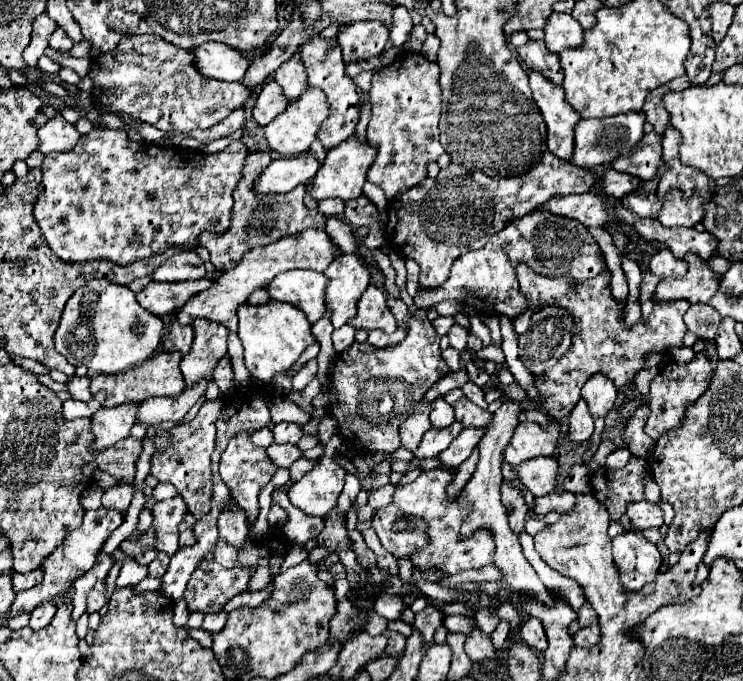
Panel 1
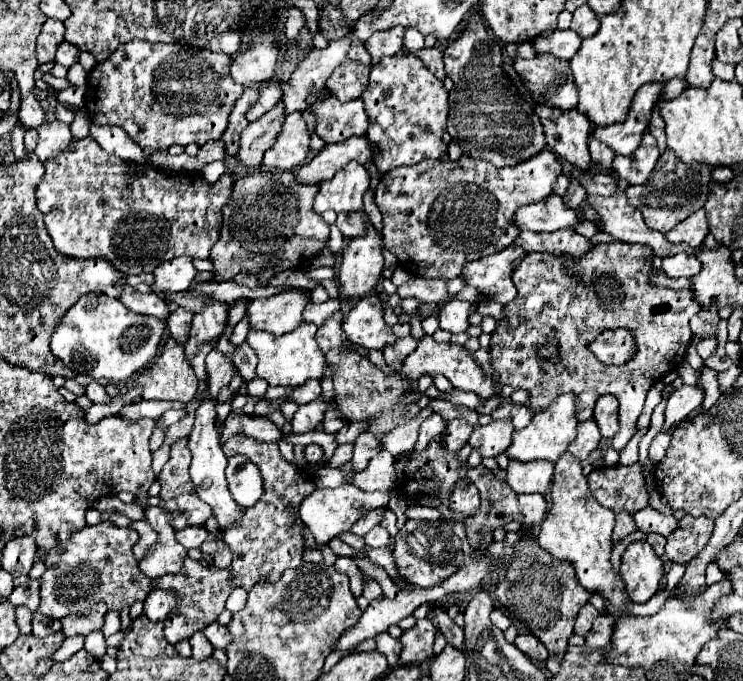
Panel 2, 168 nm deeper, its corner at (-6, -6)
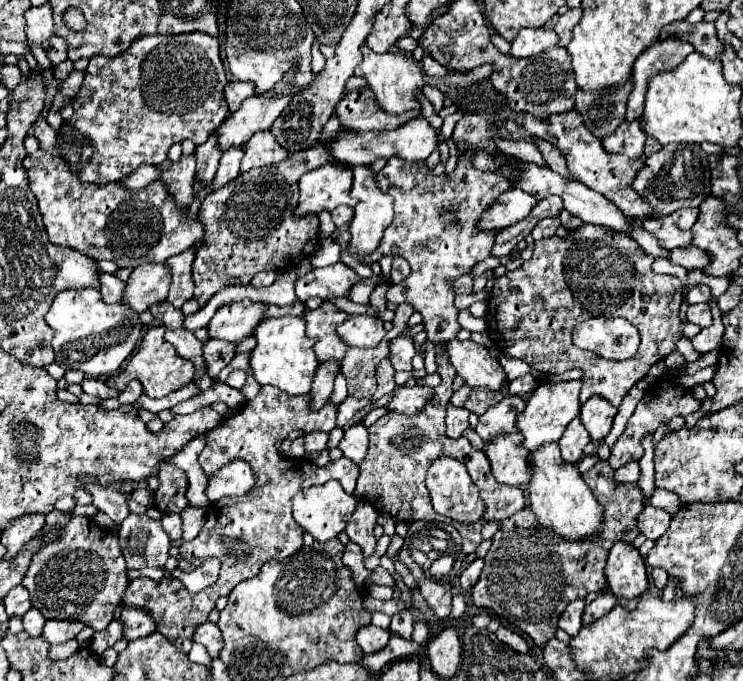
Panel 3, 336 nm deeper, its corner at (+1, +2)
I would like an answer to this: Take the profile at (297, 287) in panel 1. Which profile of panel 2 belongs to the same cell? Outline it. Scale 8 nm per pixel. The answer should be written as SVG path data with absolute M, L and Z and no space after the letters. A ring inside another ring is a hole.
M285 289L267 299L253 299L247 313L253 329L283 335L303 323L303 311L311 303L307 289Z

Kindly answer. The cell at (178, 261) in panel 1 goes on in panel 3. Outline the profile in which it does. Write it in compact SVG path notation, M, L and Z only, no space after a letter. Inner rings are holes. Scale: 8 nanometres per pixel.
M148 263L140 265L132 271L126 281L122 303L130 305L132 311L142 313L148 307L166 301L170 287L170 271L164 263Z

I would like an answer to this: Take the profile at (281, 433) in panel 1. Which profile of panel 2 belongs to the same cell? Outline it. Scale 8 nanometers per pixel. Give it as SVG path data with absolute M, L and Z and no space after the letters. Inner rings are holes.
M321 399L311 401L309 405L303 405L297 409L297 413L291 419L291 433L309 433L315 429L317 423L323 421L323 415L327 411L327 405Z

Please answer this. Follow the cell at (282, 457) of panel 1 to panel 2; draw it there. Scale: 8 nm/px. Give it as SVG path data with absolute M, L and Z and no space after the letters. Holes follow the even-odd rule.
M307 445L305 449L303 449L303 455L305 455L305 461L307 463L319 463L321 459L323 459L323 449L319 447L319 445Z

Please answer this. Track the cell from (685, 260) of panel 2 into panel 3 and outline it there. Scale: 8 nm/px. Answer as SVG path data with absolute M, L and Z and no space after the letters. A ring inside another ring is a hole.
M690 245L684 249L670 251L670 261L676 265L682 265L686 269L704 269L706 265L710 265L710 255L704 253L704 249Z

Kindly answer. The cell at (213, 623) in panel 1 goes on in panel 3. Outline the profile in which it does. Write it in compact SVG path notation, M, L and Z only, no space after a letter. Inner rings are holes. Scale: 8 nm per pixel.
M210 621L202 623L202 625L196 629L196 633L194 633L192 641L194 641L194 643L204 645L204 647L206 647L206 651L208 651L208 655L210 655L212 659L216 659L216 657L218 657L218 653L220 653L220 649L222 649L222 645L224 645L220 629L218 629L214 623L210 623Z

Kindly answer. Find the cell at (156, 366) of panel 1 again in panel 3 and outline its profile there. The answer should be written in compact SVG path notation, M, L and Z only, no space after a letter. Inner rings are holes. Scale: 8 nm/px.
M154 325L144 333L136 355L130 361L132 361L130 367L122 371L122 373L126 373L124 379L142 379L142 383L146 385L146 393L150 397L166 397L168 393L182 389L184 385L188 385L194 379L194 365L190 365L188 359L178 357L174 345L170 345L164 339L164 325ZM136 368L143 368L141 370L144 371L138 371Z

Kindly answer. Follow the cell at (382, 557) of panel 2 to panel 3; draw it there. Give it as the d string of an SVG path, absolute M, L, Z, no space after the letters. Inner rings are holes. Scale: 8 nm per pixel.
M328 481L324 485L300 489L294 495L294 519L302 525L304 531L308 531L320 543L328 541L344 531L354 507L356 507L356 499L352 495L348 495L338 481Z

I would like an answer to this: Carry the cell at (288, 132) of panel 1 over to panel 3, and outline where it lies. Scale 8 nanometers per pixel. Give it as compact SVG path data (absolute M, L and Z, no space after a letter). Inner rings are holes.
M262 131L262 133L254 133L254 137L250 137L250 141L242 143L244 149L244 157L242 157L242 173L254 169L254 167L264 167L264 165L272 165L272 163L280 163L282 159L288 157L286 149L280 147L274 139L274 135L270 131Z

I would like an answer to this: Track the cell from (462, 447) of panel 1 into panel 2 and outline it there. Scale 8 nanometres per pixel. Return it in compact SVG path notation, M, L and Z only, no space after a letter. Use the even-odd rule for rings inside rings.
M491 421L485 427L477 427L469 437L469 445L481 451L481 457L495 457L511 445L513 425L509 421Z

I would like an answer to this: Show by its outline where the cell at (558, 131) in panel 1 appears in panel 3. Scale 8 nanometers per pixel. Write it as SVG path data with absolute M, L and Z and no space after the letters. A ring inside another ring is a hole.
M578 111L550 115L548 119L538 119L528 113L524 115L522 127L526 129L528 135L554 143L560 149L560 153L566 157L570 173L574 173L574 177L586 187L602 193L610 203L614 203L622 213L626 213L626 217L632 217L632 219L654 217L654 209L650 209L650 205L646 205L646 201L642 201L642 197L638 197L638 193L634 193L632 189L632 181L638 175L638 171L644 167L644 163L640 159L606 153L602 147L602 141L592 137L592 133L582 123L582 117Z

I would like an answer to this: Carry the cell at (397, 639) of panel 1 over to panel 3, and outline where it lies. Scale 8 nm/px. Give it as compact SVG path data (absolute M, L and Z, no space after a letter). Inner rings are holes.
M366 625L364 629L360 629L360 633L356 635L356 641L358 645L362 647L364 655L372 655L376 651L380 651L382 647L386 647L390 639L390 633L386 629L380 629L380 627L374 627L374 625Z

